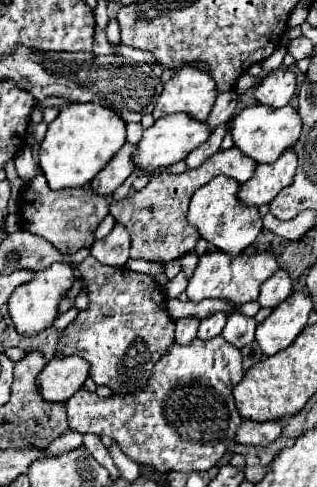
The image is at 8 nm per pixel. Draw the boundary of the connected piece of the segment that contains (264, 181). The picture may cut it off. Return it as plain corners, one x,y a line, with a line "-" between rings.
293,149
285,151
271,165
257,165
255,175
241,185
239,199
243,205
265,205
275,199
275,195
293,183
297,169
297,155

